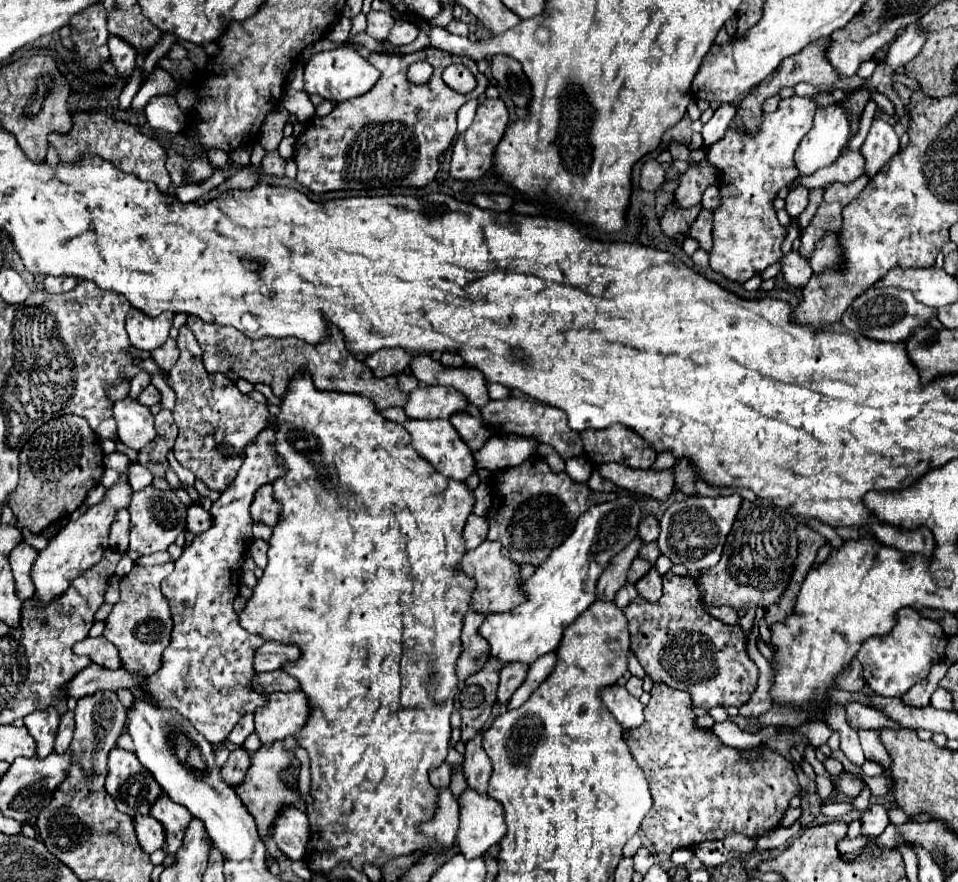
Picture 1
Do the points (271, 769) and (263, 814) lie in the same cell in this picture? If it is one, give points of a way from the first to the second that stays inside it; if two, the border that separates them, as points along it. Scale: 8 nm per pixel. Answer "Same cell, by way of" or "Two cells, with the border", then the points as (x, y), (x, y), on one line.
Same cell, by way of (265, 814)

